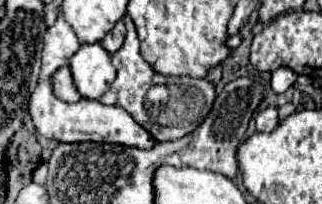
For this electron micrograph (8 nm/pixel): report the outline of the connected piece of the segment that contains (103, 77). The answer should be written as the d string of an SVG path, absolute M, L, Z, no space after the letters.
M84 43L70 59L70 71L78 93L86 99L100 99L116 79L108 51L100 43Z

